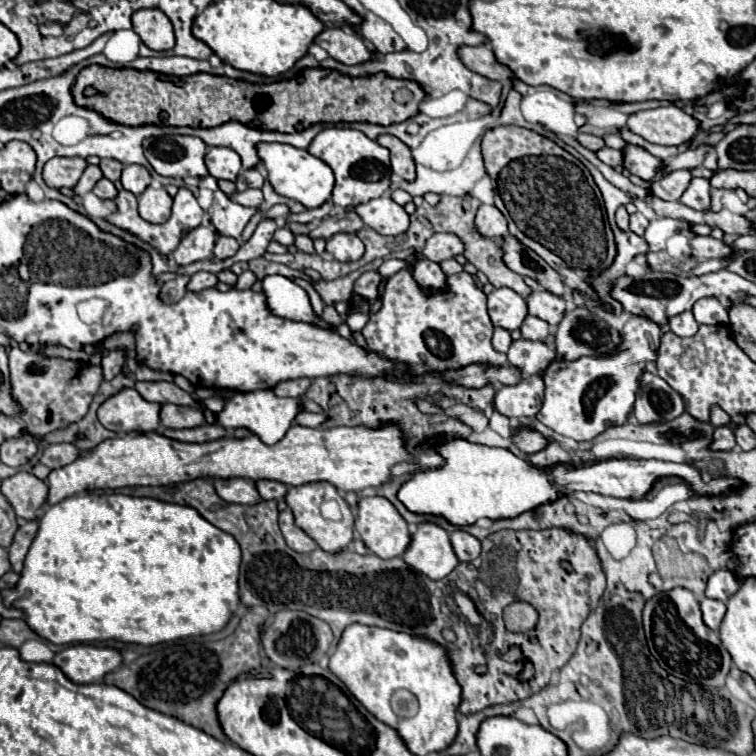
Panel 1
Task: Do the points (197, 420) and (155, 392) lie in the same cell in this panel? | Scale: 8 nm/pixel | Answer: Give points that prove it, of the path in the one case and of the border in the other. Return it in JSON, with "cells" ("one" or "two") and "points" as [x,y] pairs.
{"cells":"two","points":[[162,406],[166,405],[167,403],[172,403],[173,405],[178,405],[179,407],[194,407],[201,410]]}

